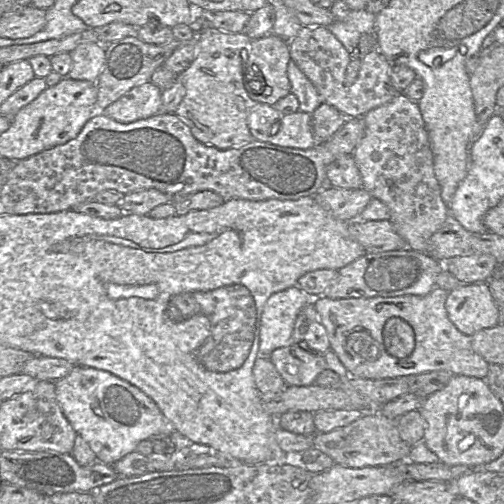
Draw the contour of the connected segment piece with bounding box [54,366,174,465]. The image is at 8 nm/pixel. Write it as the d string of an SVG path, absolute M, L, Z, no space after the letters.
M75 366L63 378L54 381L57 402L73 429L90 446L96 460L112 465L130 452L142 440L155 435L167 435L174 430L156 403L136 386L116 375L93 367Z

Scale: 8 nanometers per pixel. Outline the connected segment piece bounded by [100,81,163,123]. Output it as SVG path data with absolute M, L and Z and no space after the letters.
M148 81L132 88L100 112L121 123L149 118L163 112L162 90Z

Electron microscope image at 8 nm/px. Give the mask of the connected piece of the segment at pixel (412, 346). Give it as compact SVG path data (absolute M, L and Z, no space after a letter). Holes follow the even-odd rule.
M435 287L425 296L403 295L395 297L330 299L325 295L313 298L320 322L327 331L330 349L335 352L343 366L353 378L389 379L419 375L432 371L450 371L454 375L464 375L485 379L489 363L472 348L471 336L461 333L448 317L445 302L448 292ZM369 336L377 348L377 358L367 361L369 354L353 357L345 349L346 342L354 337L372 348Z

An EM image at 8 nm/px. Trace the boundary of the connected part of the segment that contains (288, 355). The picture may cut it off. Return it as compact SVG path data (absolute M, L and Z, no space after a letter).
M292 344L274 350L268 357L287 386L310 386L327 369L323 355Z

